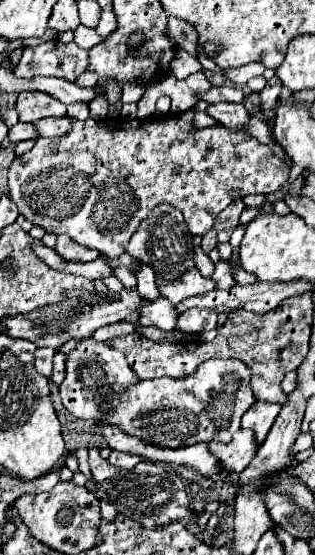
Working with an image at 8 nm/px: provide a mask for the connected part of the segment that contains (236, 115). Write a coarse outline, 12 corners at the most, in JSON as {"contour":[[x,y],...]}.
{"contour":[[209,104],[207,114],[225,128],[237,128],[249,120],[243,104]]}

